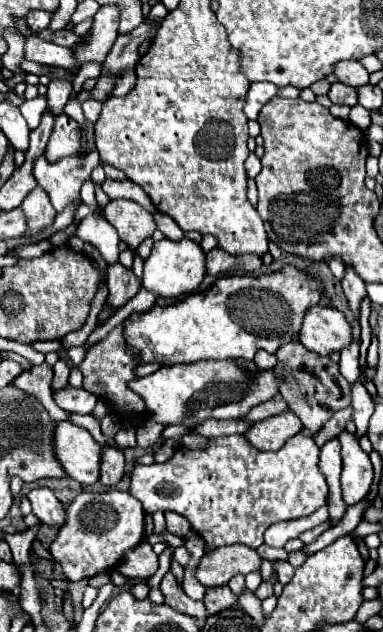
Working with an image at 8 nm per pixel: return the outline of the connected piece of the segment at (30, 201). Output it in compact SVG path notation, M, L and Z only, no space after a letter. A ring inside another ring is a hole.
M36 186L20 204L20 210L26 216L26 224L28 230L24 232L26 238L36 238L40 236L46 228L52 226L54 218L56 218L56 210L50 202L50 196L44 192L42 186Z

